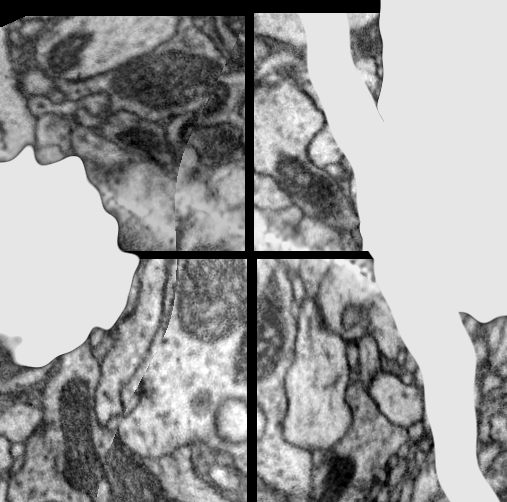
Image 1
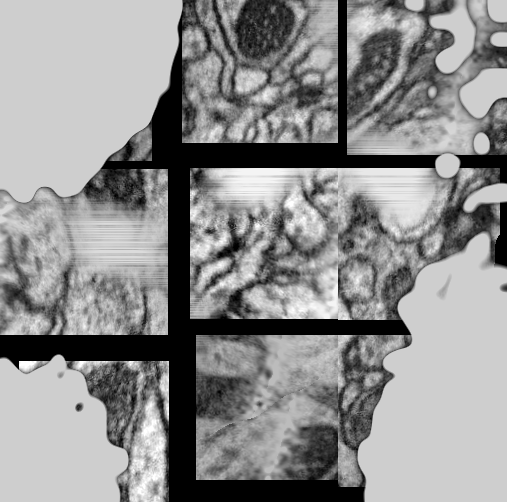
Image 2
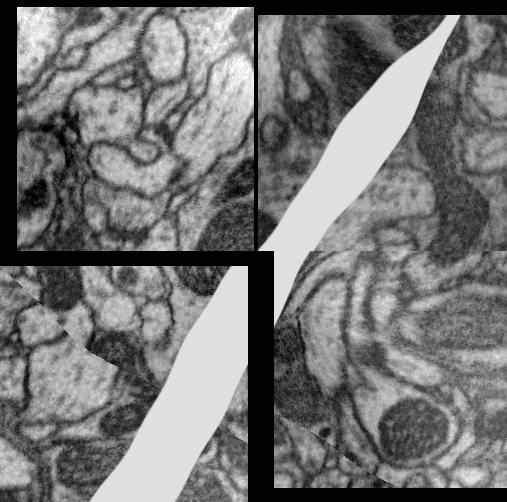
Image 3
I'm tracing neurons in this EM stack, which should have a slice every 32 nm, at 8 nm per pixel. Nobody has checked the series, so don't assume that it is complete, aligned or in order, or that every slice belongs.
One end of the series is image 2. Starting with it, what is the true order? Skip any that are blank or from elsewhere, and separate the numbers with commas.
2, 3, 1

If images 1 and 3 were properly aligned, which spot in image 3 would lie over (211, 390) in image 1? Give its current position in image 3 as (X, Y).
(285, 173)

